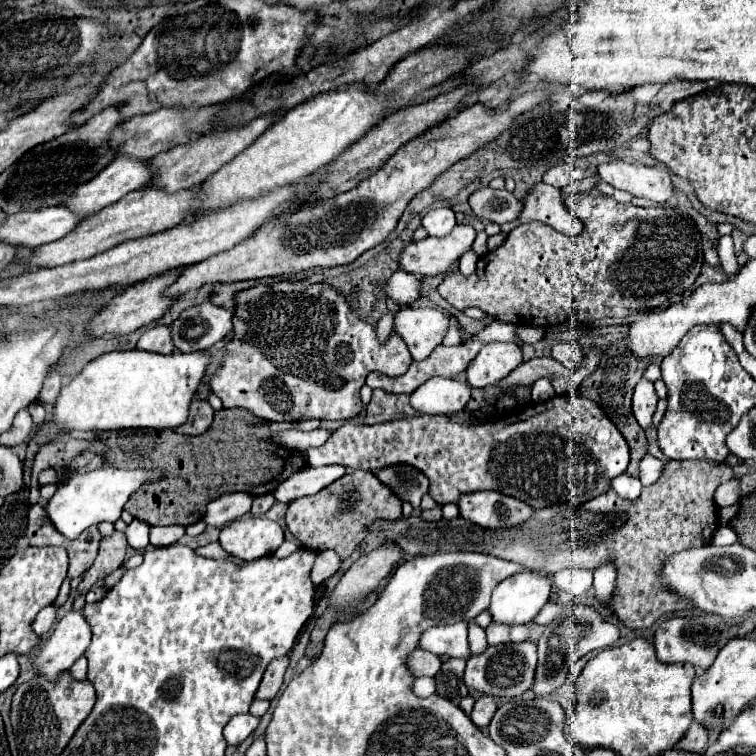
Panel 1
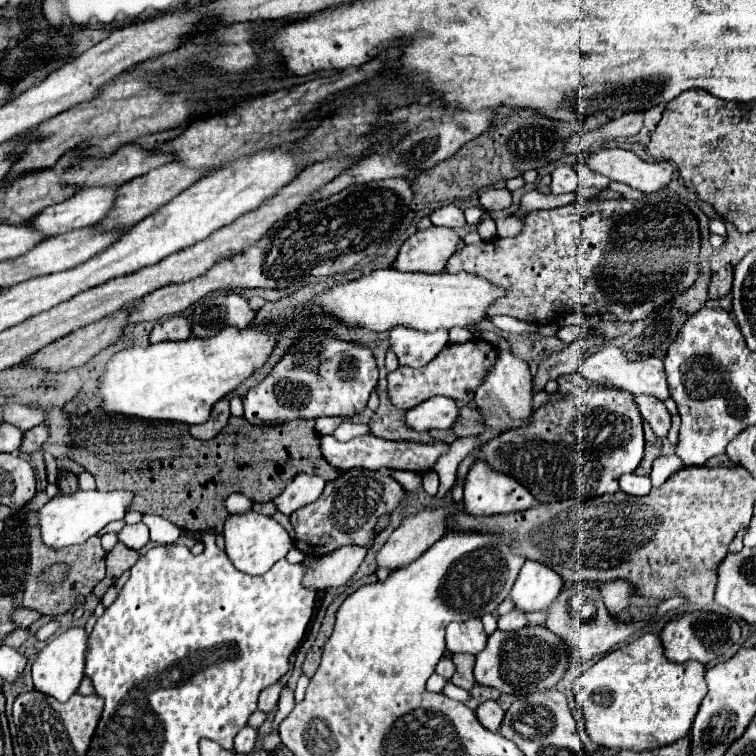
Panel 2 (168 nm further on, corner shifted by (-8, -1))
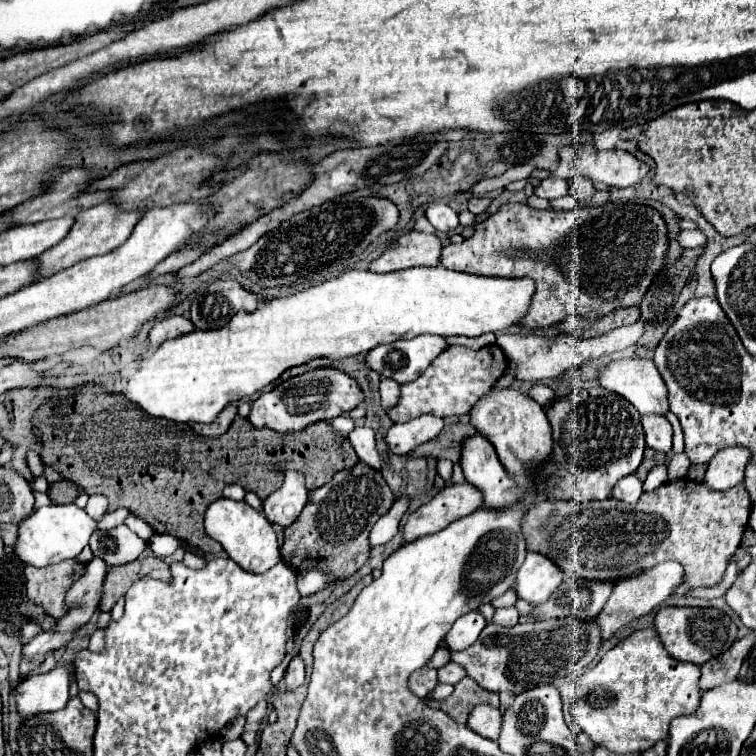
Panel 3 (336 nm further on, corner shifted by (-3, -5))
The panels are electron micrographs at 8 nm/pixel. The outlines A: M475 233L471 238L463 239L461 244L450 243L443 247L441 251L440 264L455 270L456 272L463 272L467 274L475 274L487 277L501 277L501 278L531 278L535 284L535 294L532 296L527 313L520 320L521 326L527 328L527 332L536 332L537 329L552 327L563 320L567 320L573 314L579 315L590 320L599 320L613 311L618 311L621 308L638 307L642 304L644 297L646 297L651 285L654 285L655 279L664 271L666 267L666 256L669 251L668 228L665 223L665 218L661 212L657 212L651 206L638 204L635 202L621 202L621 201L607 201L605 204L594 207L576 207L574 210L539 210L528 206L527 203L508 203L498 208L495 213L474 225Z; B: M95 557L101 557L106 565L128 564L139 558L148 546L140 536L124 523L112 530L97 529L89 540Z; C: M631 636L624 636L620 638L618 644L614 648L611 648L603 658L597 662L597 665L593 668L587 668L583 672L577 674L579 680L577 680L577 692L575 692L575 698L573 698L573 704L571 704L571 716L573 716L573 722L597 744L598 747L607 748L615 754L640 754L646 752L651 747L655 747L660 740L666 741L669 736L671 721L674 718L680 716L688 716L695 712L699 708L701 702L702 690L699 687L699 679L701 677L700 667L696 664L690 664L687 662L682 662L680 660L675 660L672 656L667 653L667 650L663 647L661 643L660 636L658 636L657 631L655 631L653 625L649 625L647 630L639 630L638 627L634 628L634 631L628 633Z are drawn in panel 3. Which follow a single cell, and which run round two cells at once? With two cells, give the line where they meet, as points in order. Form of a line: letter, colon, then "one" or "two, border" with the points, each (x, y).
A: one
B: one
C: one

